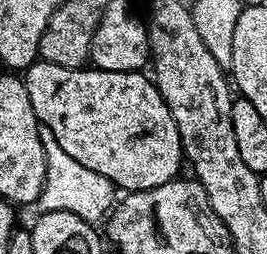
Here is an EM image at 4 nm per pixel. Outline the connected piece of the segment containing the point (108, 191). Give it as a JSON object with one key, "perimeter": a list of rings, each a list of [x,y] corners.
{"perimeter":[[[40,125],[40,144],[44,144],[46,179],[42,195],[36,203],[37,209],[42,212],[72,212],[88,223],[101,223],[115,205],[116,187],[100,176],[100,172],[92,172],[92,168],[84,168],[84,164],[72,160],[72,156],[68,156],[68,152],[56,144],[56,136],[52,136],[47,126]]]}

